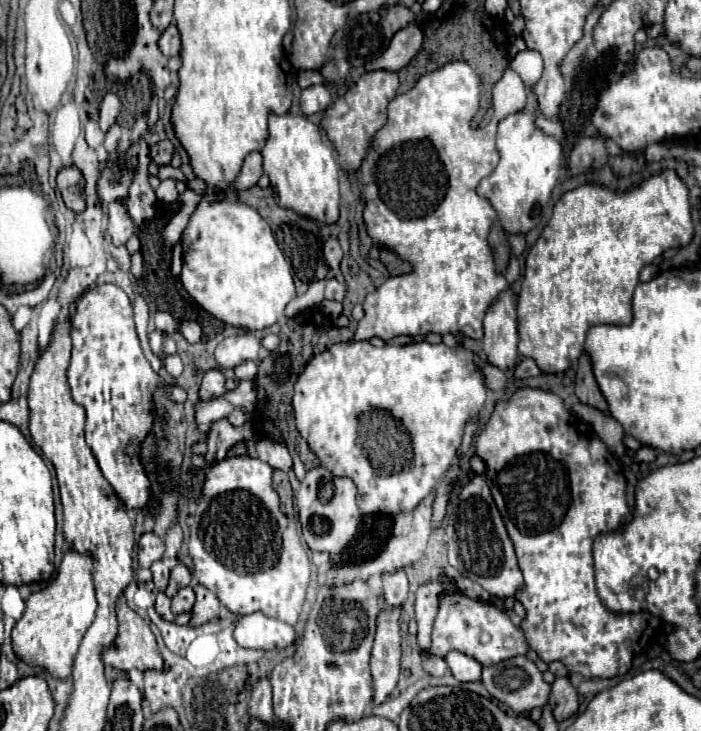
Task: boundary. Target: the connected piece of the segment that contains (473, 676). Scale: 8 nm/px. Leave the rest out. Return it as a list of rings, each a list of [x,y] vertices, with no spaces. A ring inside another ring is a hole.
[[[450,651],[444,655],[444,661],[448,663],[448,669],[458,681],[478,681],[482,673],[482,665],[474,661],[472,657],[460,653],[460,651]]]

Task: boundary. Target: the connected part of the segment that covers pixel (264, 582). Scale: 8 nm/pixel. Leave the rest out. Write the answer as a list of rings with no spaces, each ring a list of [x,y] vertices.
[[[228,457],[212,465],[206,473],[202,495],[192,515],[188,551],[194,561],[194,577],[200,581],[200,585],[216,593],[220,603],[226,605],[234,615],[262,611],[268,617],[296,625],[306,601],[310,559],[302,545],[296,521],[288,519],[278,507],[278,495],[272,487],[272,473],[274,469],[268,463],[252,457]]]

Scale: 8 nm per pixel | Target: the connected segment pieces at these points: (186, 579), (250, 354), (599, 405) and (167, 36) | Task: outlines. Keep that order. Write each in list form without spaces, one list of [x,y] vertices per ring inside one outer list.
[[[178,563],[178,565],[172,569],[172,573],[170,573],[170,581],[168,581],[168,587],[166,587],[166,591],[164,591],[166,597],[174,597],[180,587],[186,587],[186,585],[190,583],[190,577],[192,577],[190,569],[184,567],[182,563]]]
[[[240,333],[234,337],[226,337],[218,347],[216,347],[216,363],[222,371],[226,369],[236,369],[238,365],[246,361],[256,361],[258,359],[258,349],[260,341],[254,333]]]
[[[586,351],[582,353],[580,365],[578,365],[578,371],[576,371],[576,395],[582,403],[608,413],[608,403],[598,389],[598,383],[596,383],[594,373],[592,373],[592,361],[590,361]]]
[[[174,23],[168,25],[168,29],[160,35],[160,51],[166,55],[166,57],[174,57],[174,55],[180,55],[180,33],[178,33],[178,27]]]

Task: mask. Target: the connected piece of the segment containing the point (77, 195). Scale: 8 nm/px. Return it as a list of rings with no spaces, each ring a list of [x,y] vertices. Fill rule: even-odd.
[[[70,165],[58,173],[56,181],[58,181],[58,189],[62,193],[66,207],[72,209],[74,213],[84,211],[86,203],[84,203],[84,177],[82,177],[82,173],[74,165]]]

